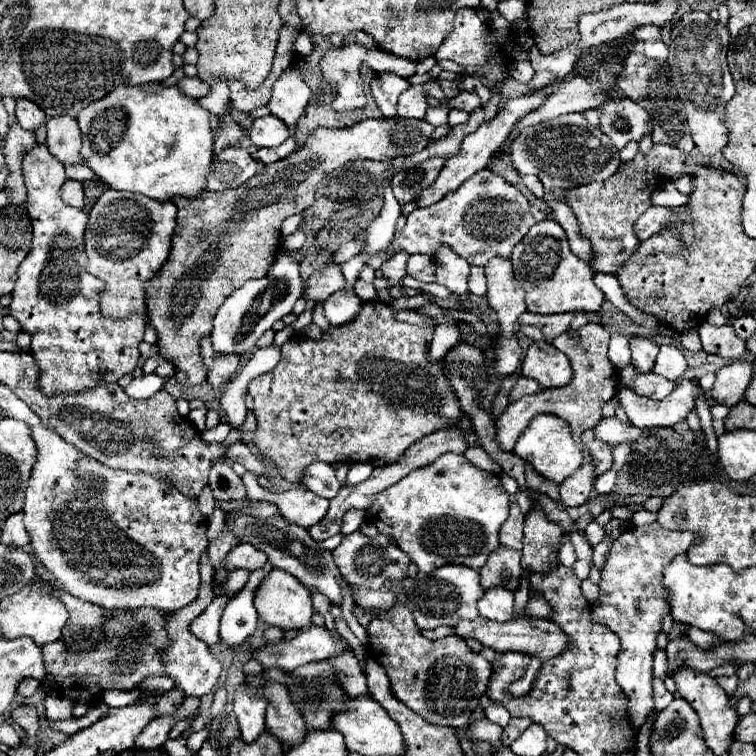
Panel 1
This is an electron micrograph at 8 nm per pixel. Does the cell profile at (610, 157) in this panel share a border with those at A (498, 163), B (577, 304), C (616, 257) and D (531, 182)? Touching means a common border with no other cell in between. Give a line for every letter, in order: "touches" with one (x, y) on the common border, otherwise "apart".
A: touches (512, 164)
B: touches (568, 242)
C: touches (574, 212)
D: touches (536, 176)

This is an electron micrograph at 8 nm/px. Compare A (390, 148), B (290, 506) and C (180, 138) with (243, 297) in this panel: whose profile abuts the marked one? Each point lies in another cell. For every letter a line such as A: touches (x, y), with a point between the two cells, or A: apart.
A: touches (241, 286)
B: apart
C: apart

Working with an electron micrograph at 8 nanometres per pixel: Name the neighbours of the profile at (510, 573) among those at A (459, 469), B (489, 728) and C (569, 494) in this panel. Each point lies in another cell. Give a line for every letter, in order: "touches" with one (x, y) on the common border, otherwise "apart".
A: touches (488, 557)
B: apart
C: apart

